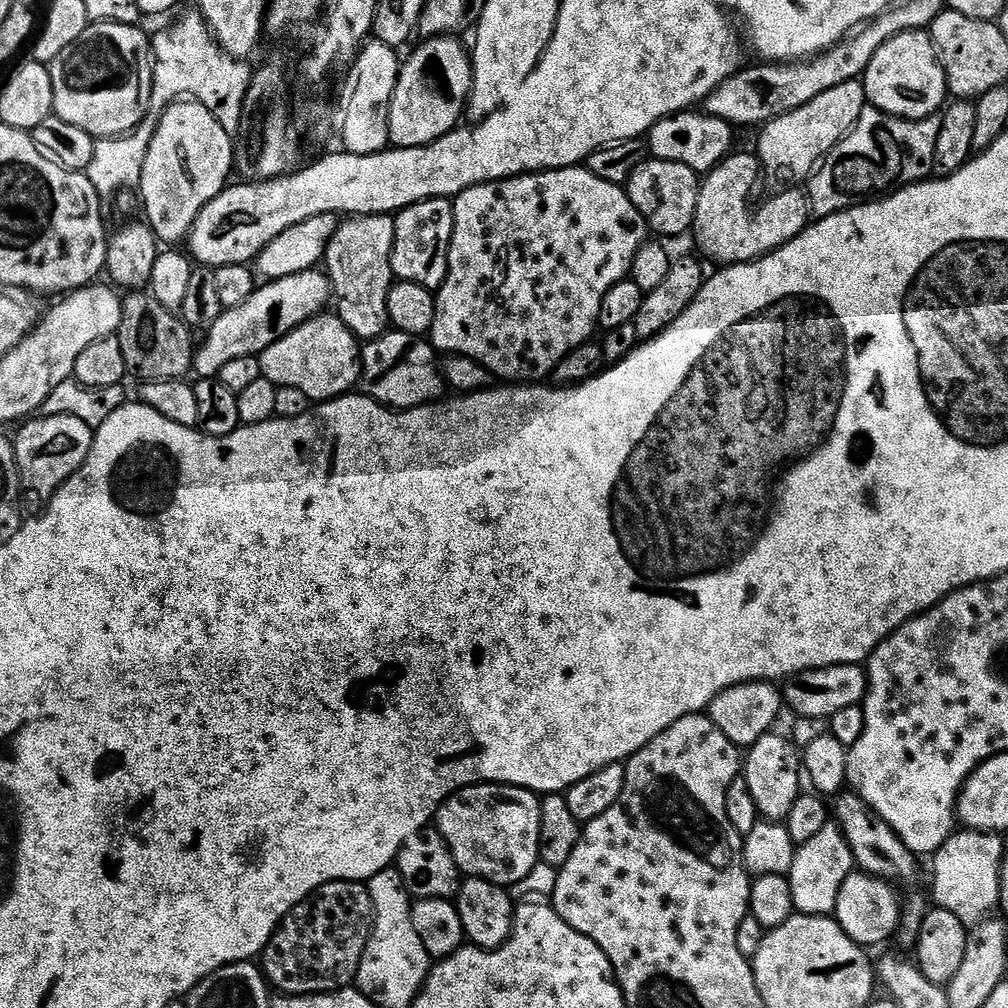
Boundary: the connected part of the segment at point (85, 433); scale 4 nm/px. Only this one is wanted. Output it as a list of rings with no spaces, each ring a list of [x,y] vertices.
[[[41,415],[39,418],[29,419],[24,426],[25,428],[14,436],[20,482],[27,495],[29,492],[41,502],[47,502],[86,462],[92,449],[94,432],[86,426],[86,422],[73,416]]]

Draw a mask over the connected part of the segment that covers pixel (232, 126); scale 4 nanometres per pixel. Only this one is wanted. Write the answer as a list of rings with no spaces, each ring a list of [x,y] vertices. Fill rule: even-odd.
[[[193,10],[193,12],[186,13],[169,30],[168,37],[165,38],[160,52],[158,48],[154,60],[156,65],[152,77],[153,105],[164,106],[177,98],[191,98],[199,102],[199,104],[205,104],[214,114],[214,118],[218,118],[218,122],[222,122],[222,126],[228,129],[229,132],[233,134],[239,133],[240,120],[244,117],[244,99],[248,93],[248,88],[252,84],[254,72],[253,69],[250,70],[244,65],[247,63],[229,56],[220,47],[220,43],[216,41],[215,36],[212,35],[211,28],[208,27],[208,21],[204,19],[199,11]]]

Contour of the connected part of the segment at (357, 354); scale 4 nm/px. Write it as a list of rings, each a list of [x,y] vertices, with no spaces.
[[[321,314],[313,316],[304,324],[299,324],[281,335],[267,345],[264,351],[259,353],[260,375],[270,382],[274,382],[277,388],[294,386],[306,394],[313,402],[332,402],[337,396],[351,393],[360,383],[360,365],[362,363],[362,348],[350,329],[340,321],[339,315]]]

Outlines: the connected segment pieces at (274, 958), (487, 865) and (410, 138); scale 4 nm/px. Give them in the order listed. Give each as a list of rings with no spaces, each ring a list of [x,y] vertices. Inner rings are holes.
[[[335,880],[307,896],[301,904],[294,906],[290,914],[284,916],[276,933],[268,939],[262,953],[262,971],[271,987],[288,996],[314,996],[326,992],[339,992],[349,987],[358,974],[362,954],[372,936],[372,926],[376,918],[374,902],[368,893],[367,883],[355,880]]]
[[[472,784],[455,792],[444,801],[434,817],[434,824],[444,835],[454,854],[454,862],[465,877],[489,880],[491,884],[511,886],[522,882],[540,859],[540,802],[541,797],[528,788],[515,788],[513,784]]]
[[[437,36],[423,41],[421,48],[403,61],[400,77],[390,106],[389,141],[397,148],[426,146],[442,139],[461,123],[464,104],[469,103],[472,90],[472,57],[469,49],[451,36]]]

